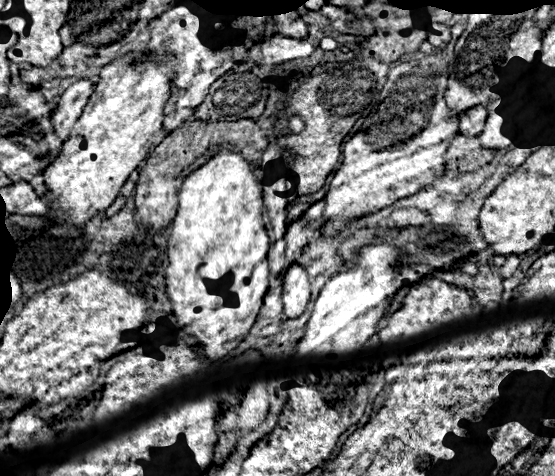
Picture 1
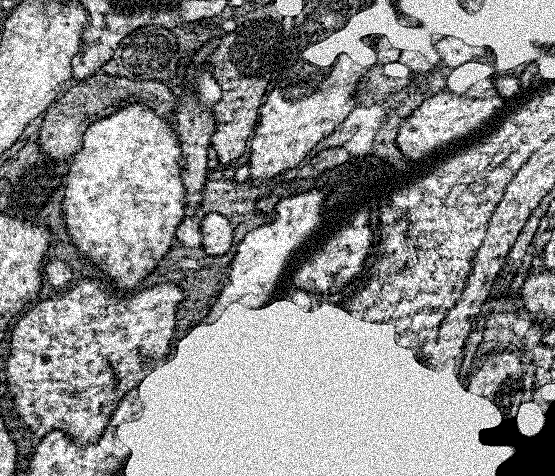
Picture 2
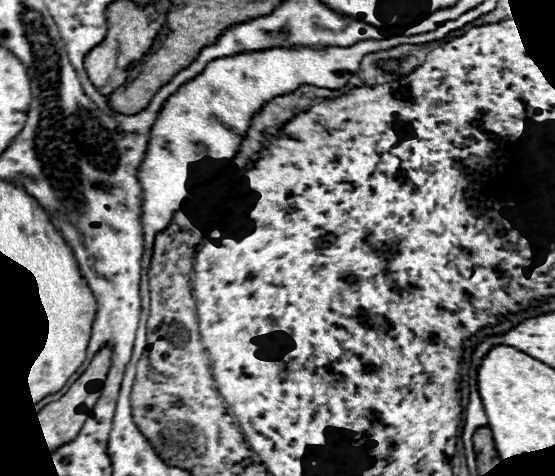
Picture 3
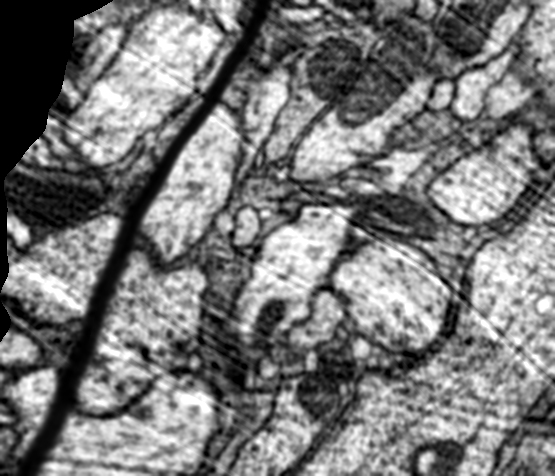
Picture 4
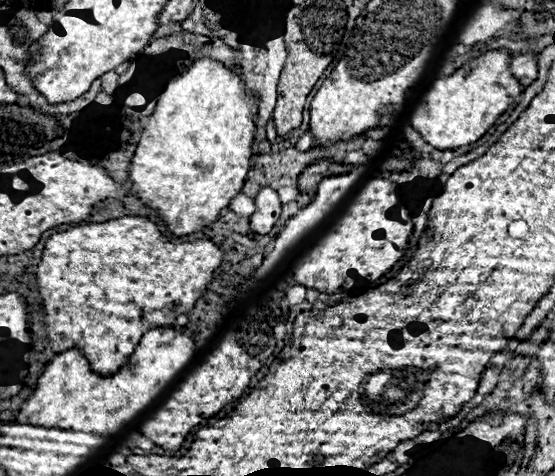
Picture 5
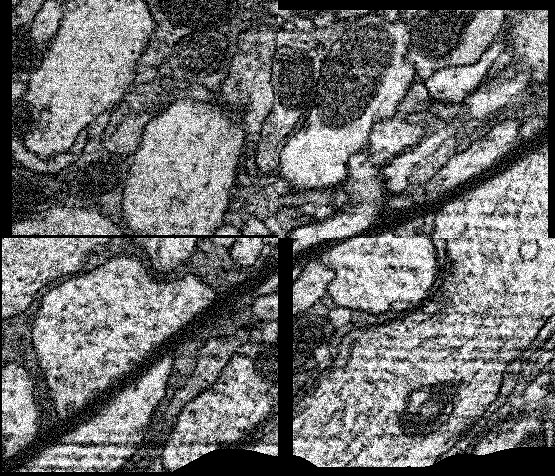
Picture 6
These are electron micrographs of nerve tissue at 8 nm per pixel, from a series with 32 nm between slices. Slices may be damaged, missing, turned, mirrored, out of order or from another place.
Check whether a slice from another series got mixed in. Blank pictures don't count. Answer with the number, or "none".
3

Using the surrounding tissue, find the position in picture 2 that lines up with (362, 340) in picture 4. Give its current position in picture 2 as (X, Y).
(301, 293)

